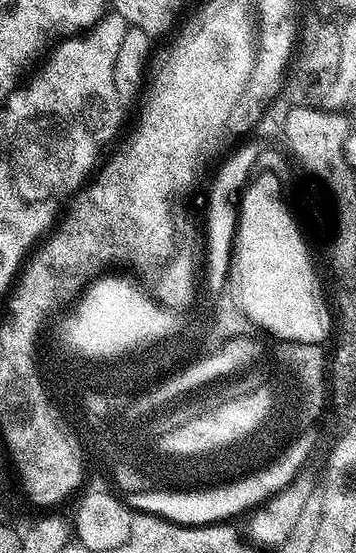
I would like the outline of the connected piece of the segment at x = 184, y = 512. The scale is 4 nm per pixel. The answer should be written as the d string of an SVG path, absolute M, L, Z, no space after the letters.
M309 434L302 439L302 442L297 443L297 446L290 450L290 454L286 455L286 459L278 463L278 466L270 472L251 472L235 480L207 487L129 493L125 496L124 502L131 512L159 516L183 527L213 526L230 520L228 518L242 511L249 512L253 507L264 503L270 496L286 487L303 470L302 465L318 446L319 442Z

